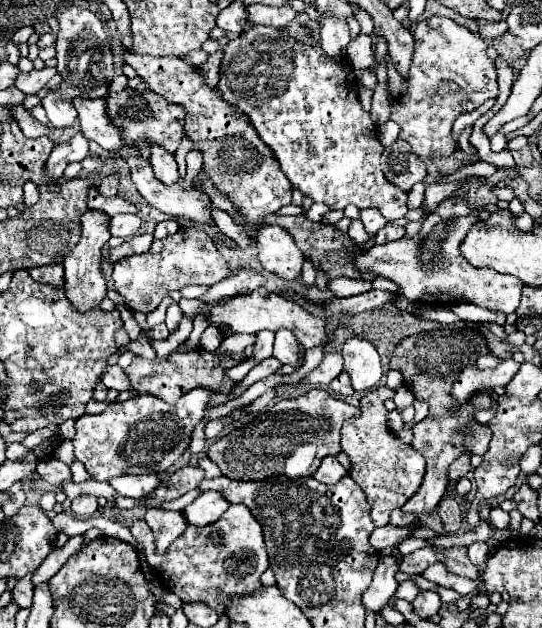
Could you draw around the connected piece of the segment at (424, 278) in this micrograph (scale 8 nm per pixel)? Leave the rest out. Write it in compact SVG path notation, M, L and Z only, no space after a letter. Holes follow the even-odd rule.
M475 214L469 216L461 216L455 218L445 234L445 238L441 238L441 262L439 266L423 266L425 262L421 262L421 242L425 242L425 238L419 236L404 236L401 240L393 240L387 244L375 244L371 250L363 252L357 258L357 266L375 272L377 276L381 274L383 278L393 280L399 288L401 294L411 300L411 302L471 302L489 310L501 310L505 314L513 314L519 306L519 298L521 298L521 288L523 282L519 278L500 274L490 268L475 268L469 262L465 262L465 258L459 252L459 238L455 236L455 232L467 232L473 224L477 222ZM447 294L451 298L435 298Z

